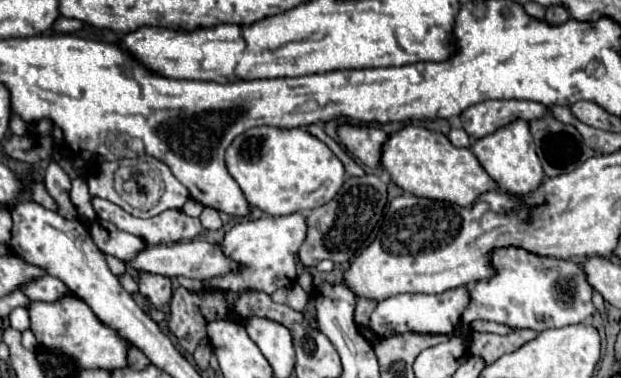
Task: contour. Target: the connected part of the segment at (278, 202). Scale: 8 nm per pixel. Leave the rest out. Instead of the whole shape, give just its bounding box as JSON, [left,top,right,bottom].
[225,127,345,215]

